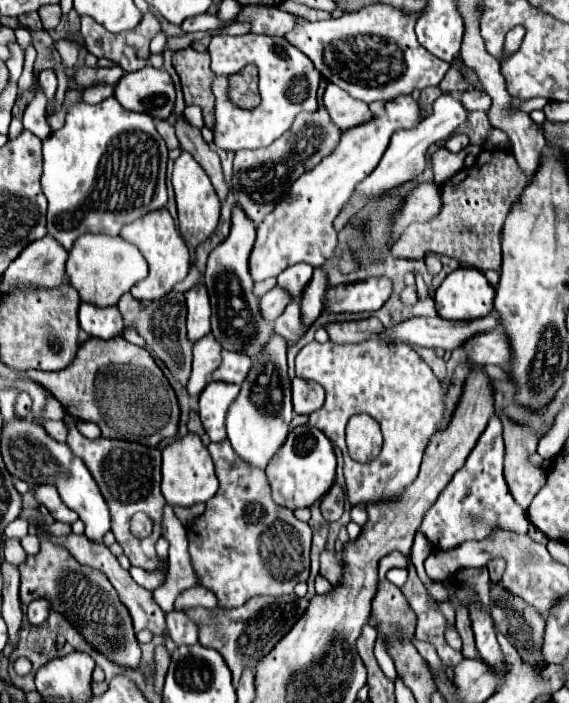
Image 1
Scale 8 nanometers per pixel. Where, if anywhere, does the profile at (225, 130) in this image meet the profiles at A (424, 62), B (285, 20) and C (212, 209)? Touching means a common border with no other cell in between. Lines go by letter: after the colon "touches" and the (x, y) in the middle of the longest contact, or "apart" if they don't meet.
A: touches (305, 54)
B: touches (267, 34)
C: apart

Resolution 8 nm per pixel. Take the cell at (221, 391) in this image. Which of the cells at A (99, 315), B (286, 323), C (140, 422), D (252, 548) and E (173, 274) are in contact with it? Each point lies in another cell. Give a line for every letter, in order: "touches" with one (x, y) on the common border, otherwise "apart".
A: apart
B: apart
C: apart
D: touches (218, 441)
E: apart

